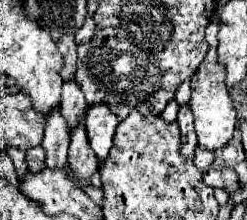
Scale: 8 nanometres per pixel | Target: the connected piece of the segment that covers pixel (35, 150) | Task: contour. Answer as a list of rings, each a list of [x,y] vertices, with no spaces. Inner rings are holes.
[[[40,145],[38,147],[32,147],[28,153],[26,153],[26,163],[28,163],[28,169],[32,171],[32,173],[38,173],[38,171],[42,171],[46,165],[44,165],[44,149],[40,149]]]

